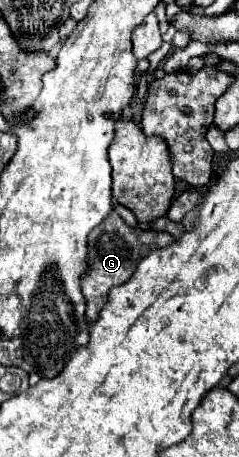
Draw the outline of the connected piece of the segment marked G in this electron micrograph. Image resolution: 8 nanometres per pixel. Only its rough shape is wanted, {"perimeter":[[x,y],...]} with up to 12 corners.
{"perimeter":[[115,210],[89,234],[81,280],[87,320],[167,232],[127,226]]}

